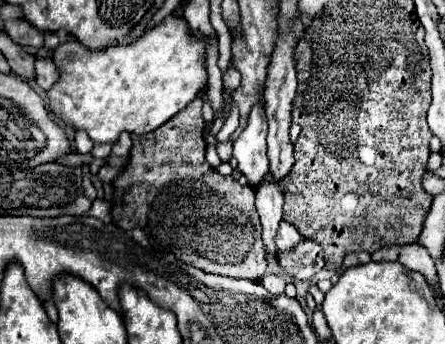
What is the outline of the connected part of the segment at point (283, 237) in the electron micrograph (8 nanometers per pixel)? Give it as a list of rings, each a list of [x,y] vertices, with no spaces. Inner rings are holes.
[[[286,221],[280,223],[280,229],[278,229],[278,233],[276,233],[276,247],[278,247],[278,251],[290,251],[294,245],[298,245],[300,239],[302,239],[302,237],[300,237],[300,233],[294,229],[294,225],[290,225],[290,223],[286,223]]]

